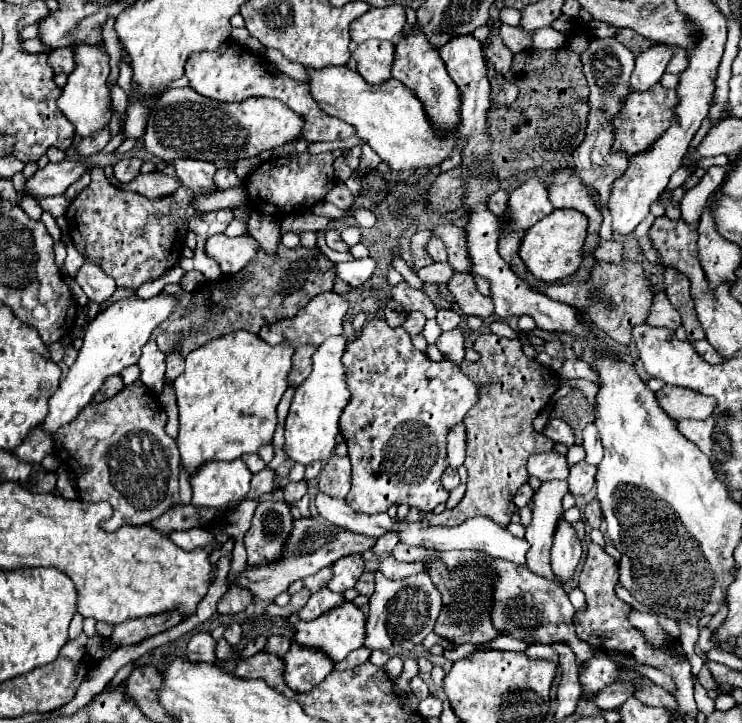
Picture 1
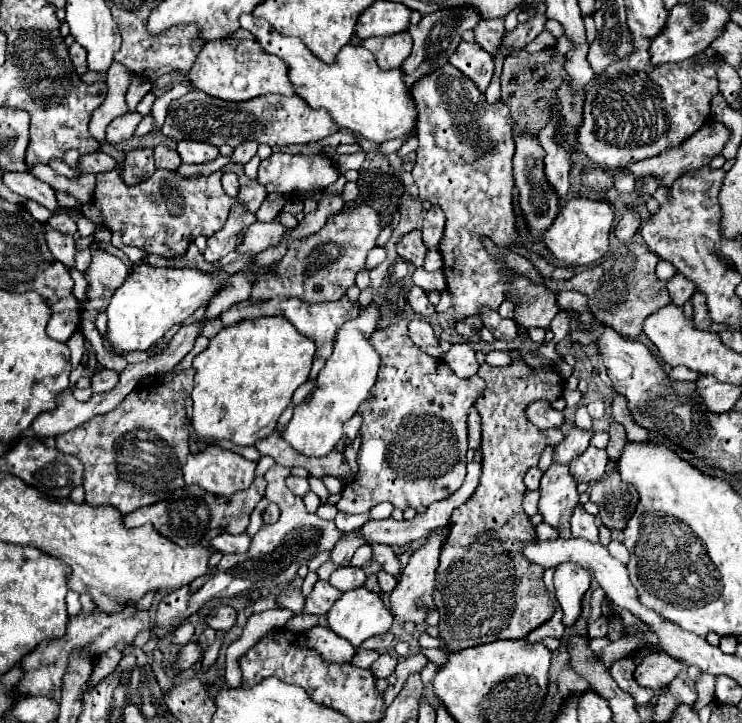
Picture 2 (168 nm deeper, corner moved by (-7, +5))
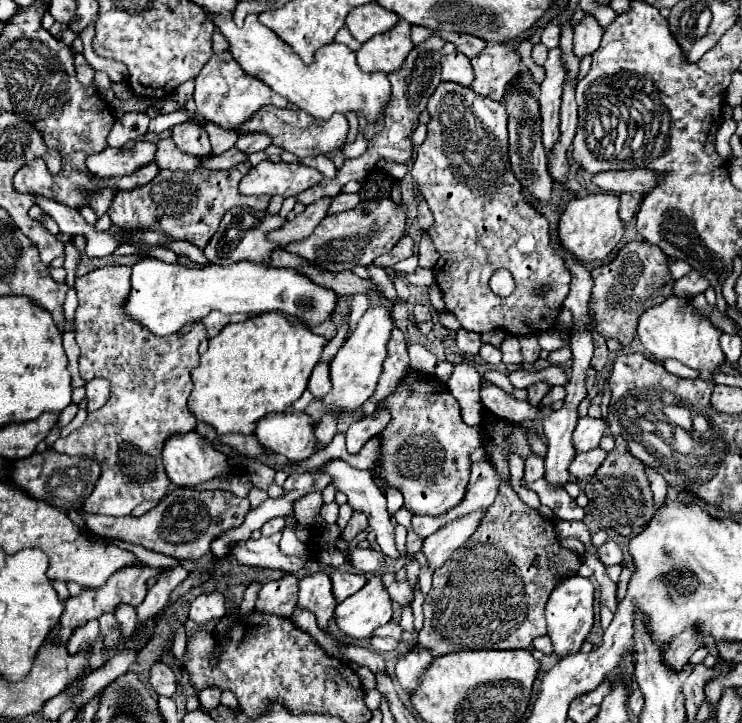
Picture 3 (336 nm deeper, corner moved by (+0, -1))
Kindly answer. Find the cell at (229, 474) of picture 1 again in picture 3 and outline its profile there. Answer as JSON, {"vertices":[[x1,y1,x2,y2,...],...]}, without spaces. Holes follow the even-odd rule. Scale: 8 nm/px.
{"vertices":[[186,432,182,436,174,434,170,436,164,446,162,446,162,464,164,464,164,470,168,474,168,478,176,484,176,486,196,486,196,484,202,484,202,482,208,482,208,480,214,480,214,478,228,478,232,472,228,468,228,458,214,450,210,444,206,444,202,440,202,436,198,432]]}

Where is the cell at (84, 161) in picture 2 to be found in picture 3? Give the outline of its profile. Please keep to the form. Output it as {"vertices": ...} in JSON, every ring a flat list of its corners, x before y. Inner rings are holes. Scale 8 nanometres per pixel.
{"vertices":[[140,140,128,148,106,148,98,154,88,156,88,170,98,178,112,178,112,176,126,176,132,174,136,168,142,168,154,162,156,144]]}

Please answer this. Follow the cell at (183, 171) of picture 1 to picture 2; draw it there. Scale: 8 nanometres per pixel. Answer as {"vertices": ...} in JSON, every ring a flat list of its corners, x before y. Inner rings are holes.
{"vertices":[[177,142,177,152,183,164,203,164,219,156,219,150,205,142]]}

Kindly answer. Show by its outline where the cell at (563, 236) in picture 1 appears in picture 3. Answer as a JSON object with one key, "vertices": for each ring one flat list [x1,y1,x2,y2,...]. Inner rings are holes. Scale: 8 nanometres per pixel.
{"vertices":[[590,194,568,202,558,222,560,244,584,264,604,260,624,236,624,222,618,216,618,206,620,198,616,194]]}

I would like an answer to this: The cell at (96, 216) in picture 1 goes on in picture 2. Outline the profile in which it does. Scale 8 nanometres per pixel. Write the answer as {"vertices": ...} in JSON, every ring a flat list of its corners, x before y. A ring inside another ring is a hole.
{"vertices":[[231,164,231,172,239,176,239,184,241,184,239,194,235,198,227,196,221,186,221,176,225,172,227,168,217,170,209,176,183,178,171,170,155,170,155,174,145,182,127,186,121,178,121,172,111,170,97,176,91,204,101,212,107,230,123,234,121,236,123,244,141,248,147,254,177,258,189,248,189,244,199,234,211,236,219,228,223,228,229,208,235,202,241,202,247,208,247,212,257,212,259,206,263,204,267,192,263,190,263,186,259,186,257,180,249,180,243,174,243,166,239,164]]}

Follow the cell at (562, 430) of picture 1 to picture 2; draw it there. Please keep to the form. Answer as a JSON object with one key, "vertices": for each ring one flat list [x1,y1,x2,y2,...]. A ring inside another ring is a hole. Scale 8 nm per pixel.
{"vertices":[[537,400,527,408,527,418,539,428,539,430,549,430,549,428,561,428,565,424,565,416,551,408,549,402]]}

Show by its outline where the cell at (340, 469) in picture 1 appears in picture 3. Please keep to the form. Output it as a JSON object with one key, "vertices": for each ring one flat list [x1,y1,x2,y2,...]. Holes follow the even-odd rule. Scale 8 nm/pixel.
{"vertices":[[388,410,374,412,372,416,356,420,346,432,348,452,356,454,372,436,376,436,376,432,382,432,384,426,388,426,388,422,390,422,390,412]]}

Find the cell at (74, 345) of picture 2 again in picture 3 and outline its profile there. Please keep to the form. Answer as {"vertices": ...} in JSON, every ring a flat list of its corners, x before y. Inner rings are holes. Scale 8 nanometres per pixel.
{"vertices":[[71,403,59,415,59,426,61,429,66,427,76,416,79,410,78,405]]}

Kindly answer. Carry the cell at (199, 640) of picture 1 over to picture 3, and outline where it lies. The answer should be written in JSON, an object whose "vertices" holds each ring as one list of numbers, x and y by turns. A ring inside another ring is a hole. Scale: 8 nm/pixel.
{"vertices":[[156,662,150,670,150,688,154,688,158,696,170,698,176,692,176,676,172,668,168,668,164,662]]}

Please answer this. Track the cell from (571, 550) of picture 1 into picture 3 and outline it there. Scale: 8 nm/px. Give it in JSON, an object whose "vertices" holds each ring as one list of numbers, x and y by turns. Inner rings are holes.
{"vertices":[[572,576,568,580,562,580,554,588,546,604,546,622,548,622,548,636,552,640,554,654,558,656,558,660,580,652,594,624,594,586,592,582,586,582,586,578,582,576]]}

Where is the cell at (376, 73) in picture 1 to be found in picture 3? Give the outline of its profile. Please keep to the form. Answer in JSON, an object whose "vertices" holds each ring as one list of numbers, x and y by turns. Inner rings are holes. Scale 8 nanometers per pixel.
{"vertices":[[400,20,392,30,374,36,372,40,364,42,362,48,356,52,358,66,364,72,392,72,400,68,406,60,408,52,414,48,410,40,410,24]]}

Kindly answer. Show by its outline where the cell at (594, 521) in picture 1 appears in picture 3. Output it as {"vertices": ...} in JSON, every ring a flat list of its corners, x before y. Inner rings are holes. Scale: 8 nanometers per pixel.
{"vertices":[[616,436,616,446,608,452,606,460,594,472,594,476,584,486,584,494,588,496,584,524,590,532,598,530,616,530,622,536,640,534,654,516,654,500,650,490,650,480,644,472,644,464,628,452,628,442,622,436]]}

